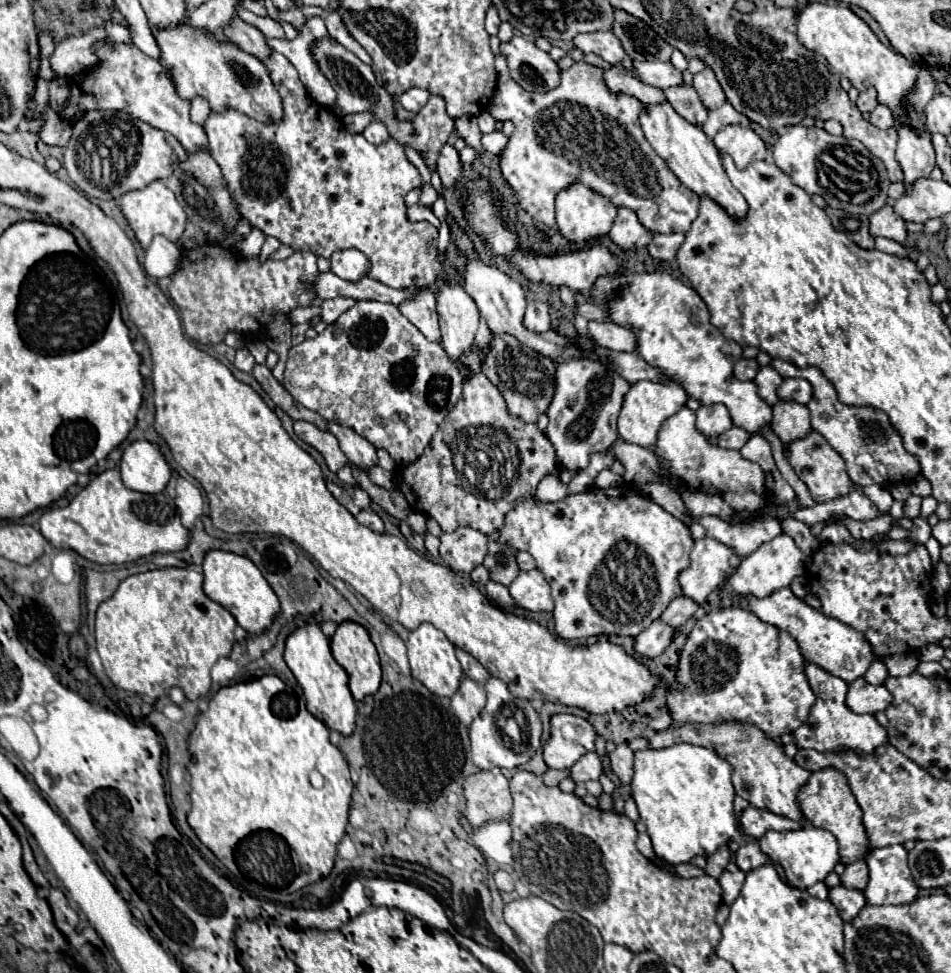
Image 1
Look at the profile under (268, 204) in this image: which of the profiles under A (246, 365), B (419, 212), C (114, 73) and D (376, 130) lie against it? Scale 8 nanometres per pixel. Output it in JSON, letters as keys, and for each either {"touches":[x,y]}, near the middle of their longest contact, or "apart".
{"A":"apart","B":{"touches":[420,220]},"C":{"touches":[207,137]},"D":{"touches":[372,142]}}

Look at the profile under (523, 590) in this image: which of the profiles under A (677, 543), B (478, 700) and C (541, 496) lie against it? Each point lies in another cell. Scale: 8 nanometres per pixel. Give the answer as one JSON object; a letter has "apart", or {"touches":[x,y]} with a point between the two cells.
{"A":{"touches":[549,586]},"B":"apart","C":"apart"}

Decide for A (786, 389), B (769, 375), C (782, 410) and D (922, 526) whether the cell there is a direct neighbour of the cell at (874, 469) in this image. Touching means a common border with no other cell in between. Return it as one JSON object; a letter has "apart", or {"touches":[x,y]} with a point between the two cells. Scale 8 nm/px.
{"A":{"touches":[807,380]},"B":{"touches":[776,370]},"C":{"touches":[810,416]},"D":"apart"}

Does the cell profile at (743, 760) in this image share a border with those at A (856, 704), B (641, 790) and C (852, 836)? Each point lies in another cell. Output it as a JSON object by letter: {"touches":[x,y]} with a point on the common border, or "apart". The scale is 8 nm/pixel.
{"A":"apart","B":{"touches":[707,748]},"C":{"touches":[799,801]}}

